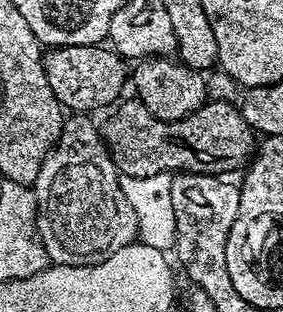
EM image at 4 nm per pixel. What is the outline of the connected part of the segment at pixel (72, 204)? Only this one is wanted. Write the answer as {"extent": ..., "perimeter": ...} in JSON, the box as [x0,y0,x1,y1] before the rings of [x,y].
{"extent":[36,115,137,265],"perimeter":[[[72,115],[64,122],[60,138],[46,155],[36,176],[36,235],[53,265],[94,265],[114,251],[137,240],[136,216],[120,190],[116,164],[108,154],[101,130],[88,115]]]}

